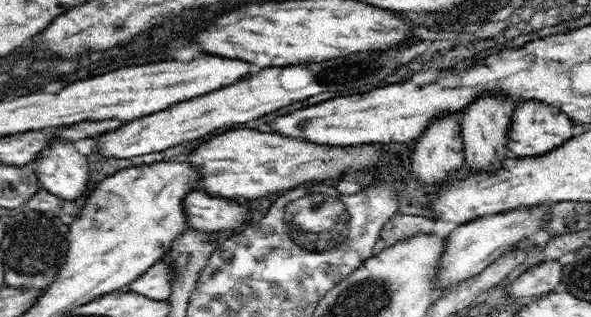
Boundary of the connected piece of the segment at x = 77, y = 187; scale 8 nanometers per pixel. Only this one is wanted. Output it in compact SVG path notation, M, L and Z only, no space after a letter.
M55 141L33 161L37 179L47 191L63 199L77 199L87 193L89 167L87 159L69 141Z

